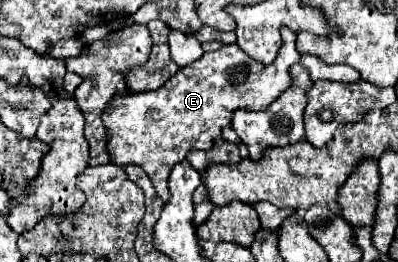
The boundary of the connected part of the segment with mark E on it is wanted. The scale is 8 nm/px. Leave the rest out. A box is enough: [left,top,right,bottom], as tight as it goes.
[103,28,301,202]

